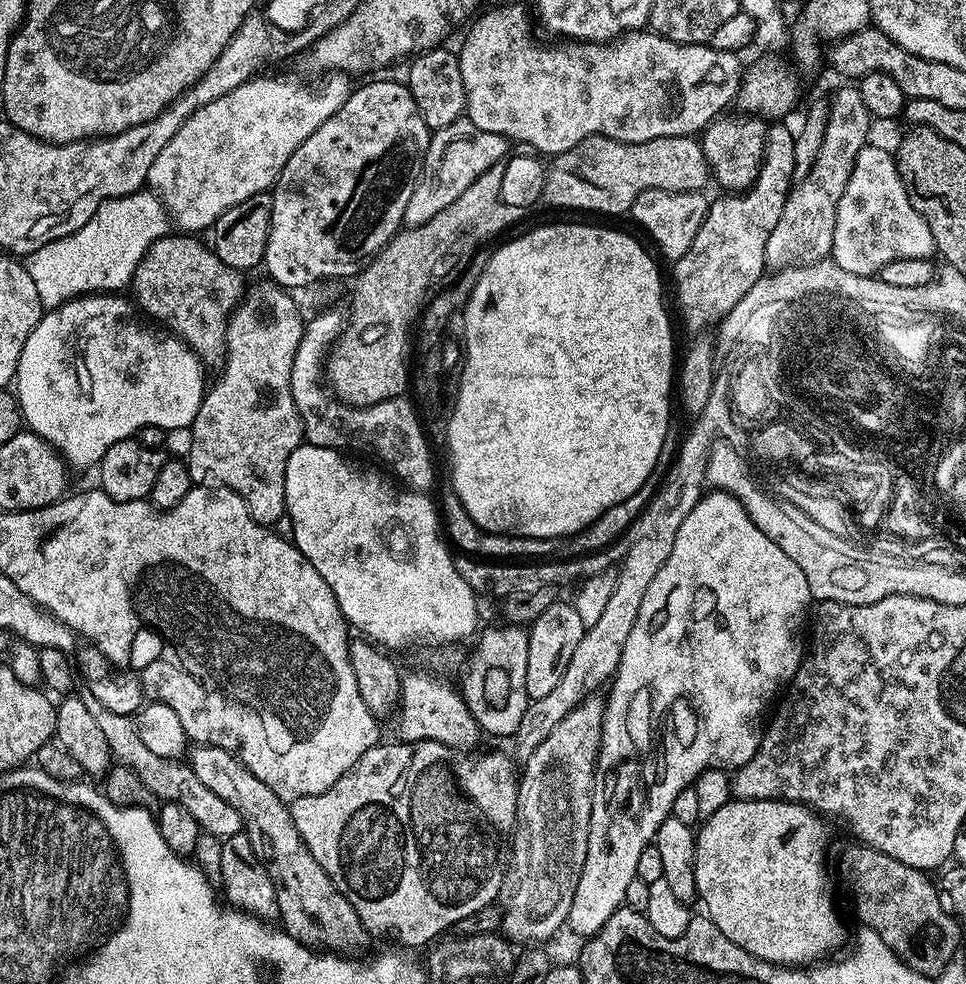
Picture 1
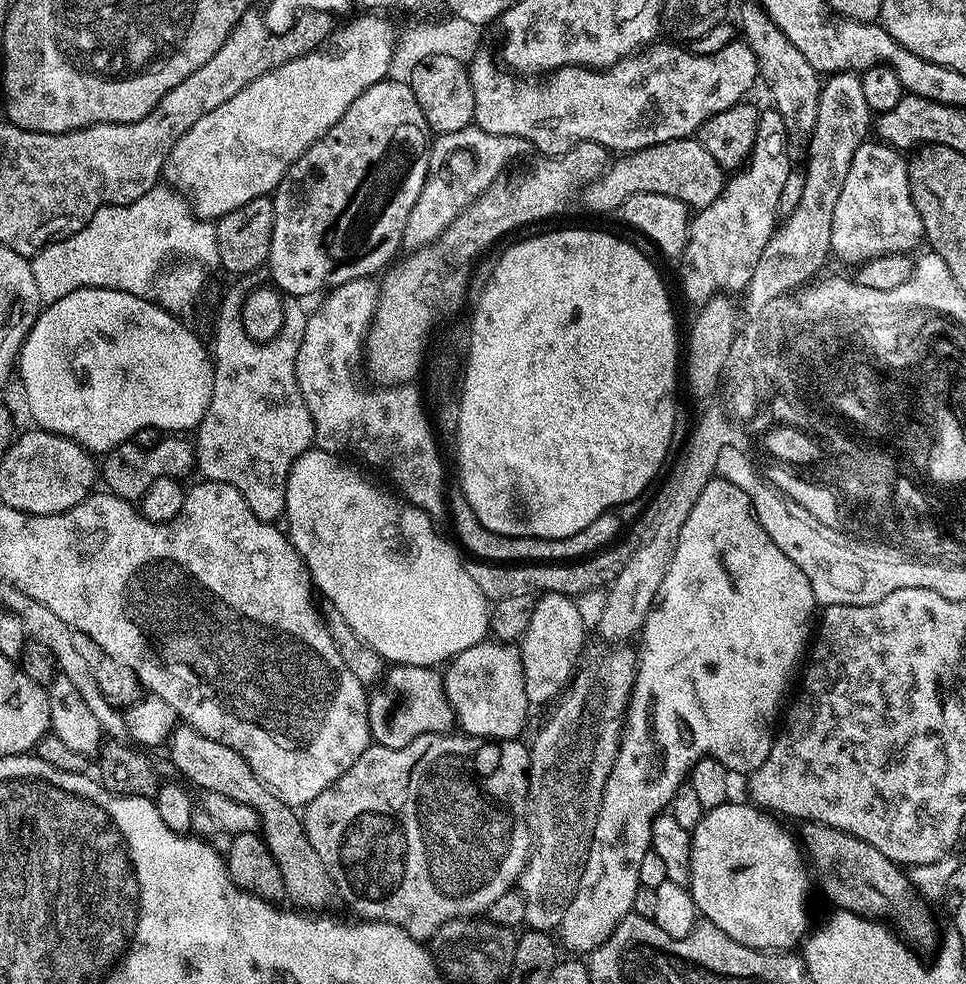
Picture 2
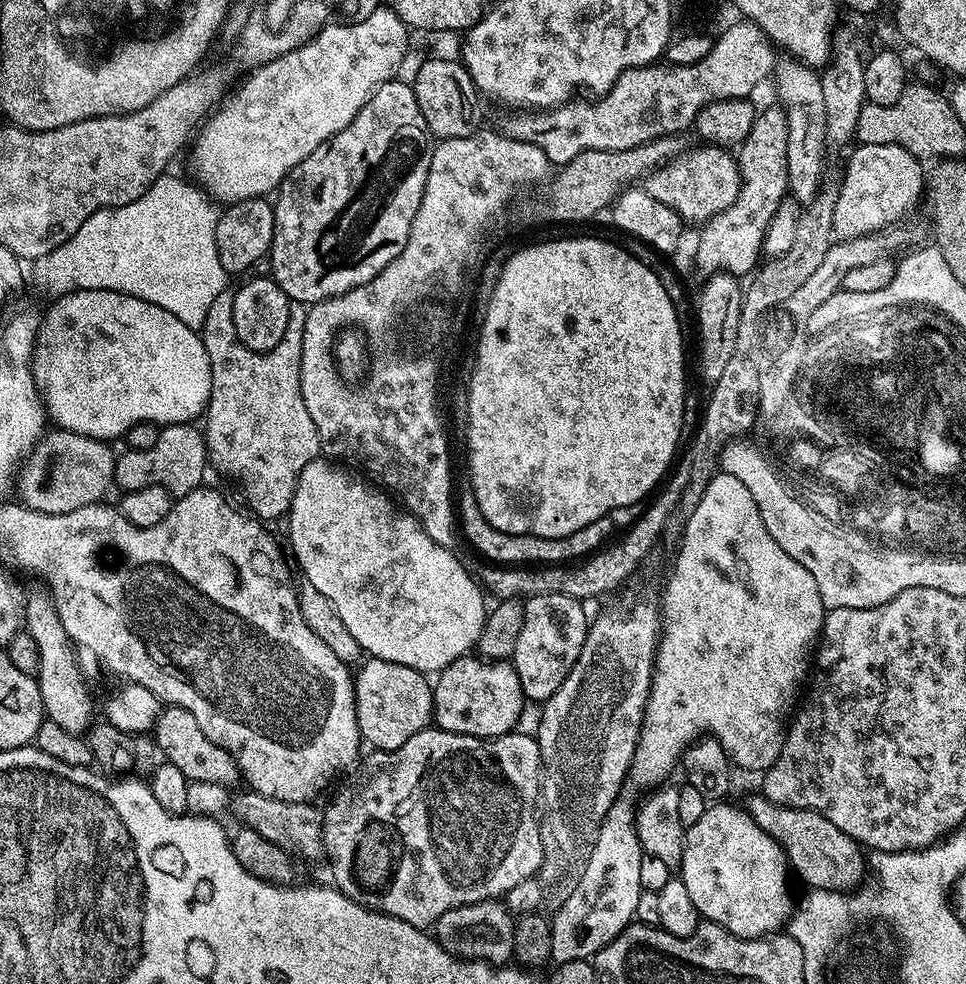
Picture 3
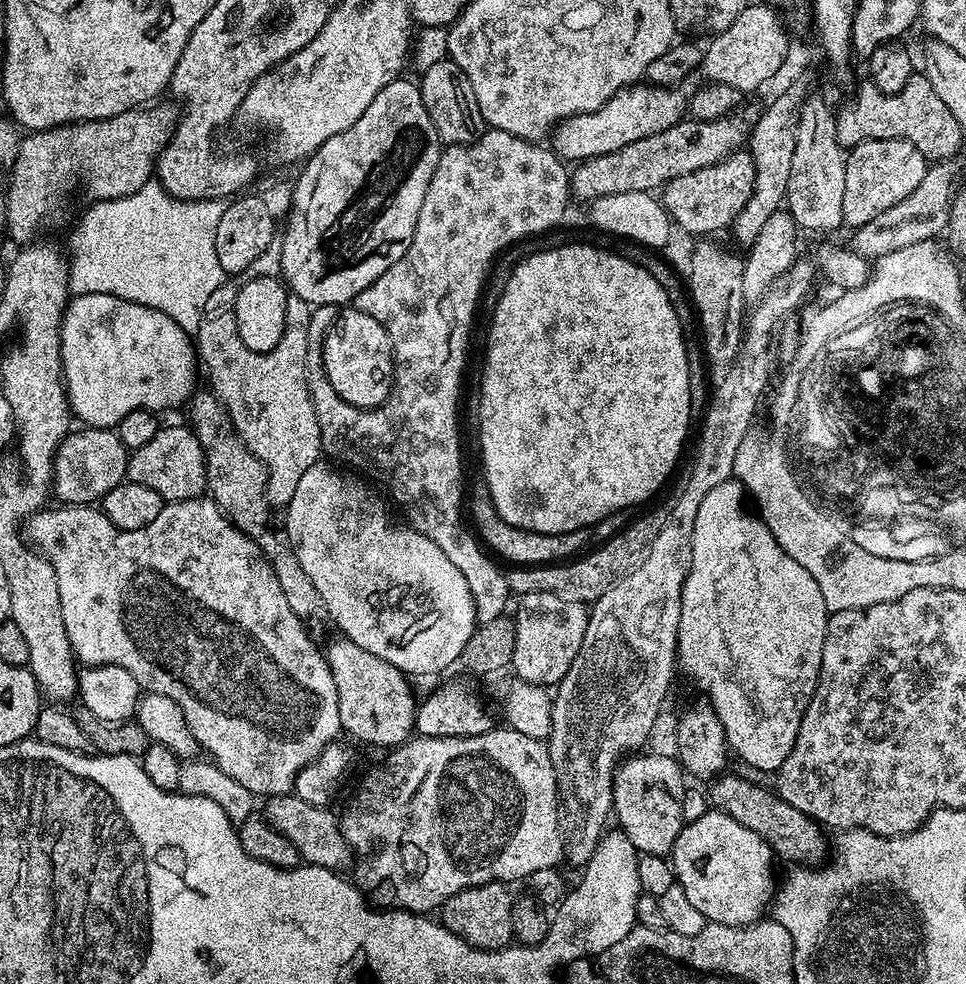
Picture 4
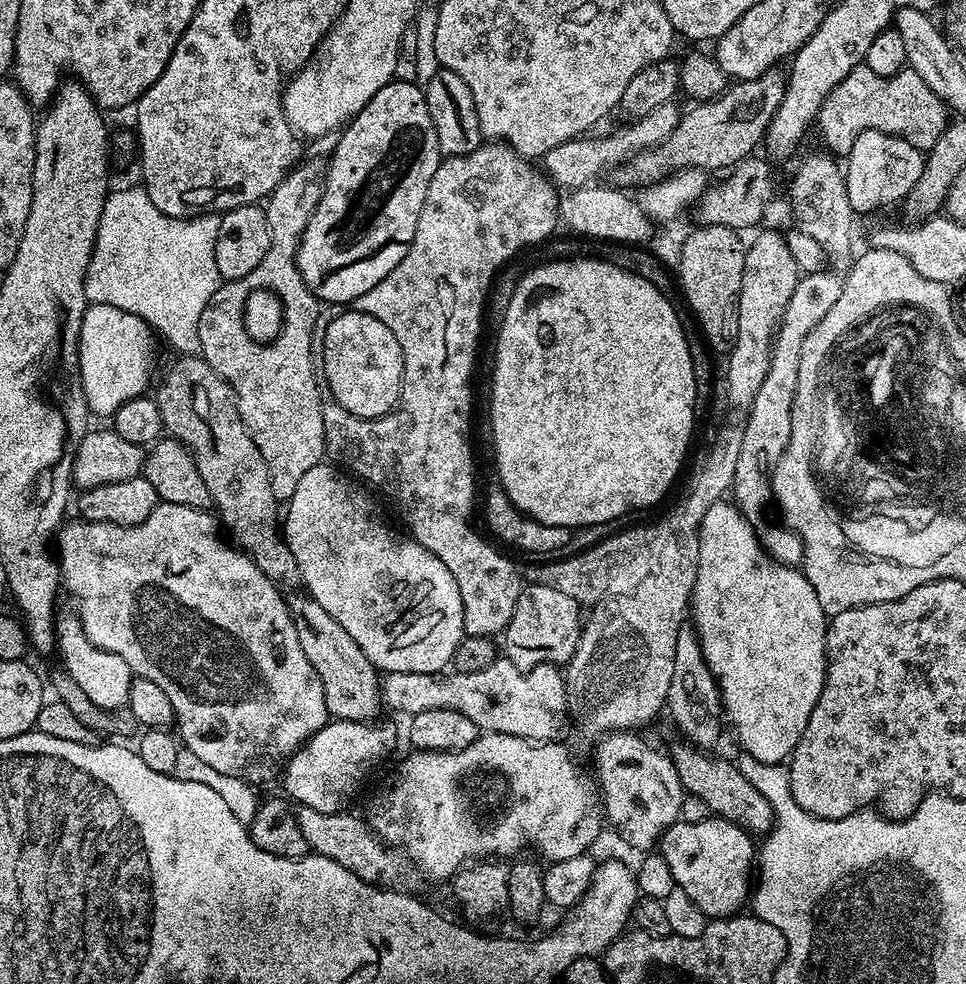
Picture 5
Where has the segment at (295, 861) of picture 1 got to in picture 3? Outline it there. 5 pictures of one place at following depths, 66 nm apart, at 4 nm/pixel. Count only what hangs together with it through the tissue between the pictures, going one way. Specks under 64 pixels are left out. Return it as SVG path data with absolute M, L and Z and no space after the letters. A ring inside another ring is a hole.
M175 706L161 707L156 714L154 739L159 755L167 763L178 766L178 770L182 770L182 774L190 782L197 780L225 786L241 783L242 777L232 755L214 742L210 742L210 738L206 738L206 734L198 730L198 722L194 722L190 710Z

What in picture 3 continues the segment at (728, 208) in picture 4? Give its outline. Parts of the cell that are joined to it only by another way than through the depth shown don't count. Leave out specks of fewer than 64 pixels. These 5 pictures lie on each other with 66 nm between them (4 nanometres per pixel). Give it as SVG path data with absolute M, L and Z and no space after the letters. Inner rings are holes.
M702 146L692 148L680 153L679 156L655 168L648 176L644 177L642 187L650 194L650 198L658 198L662 206L670 206L670 210L677 212L681 221L688 220L695 226L703 226L707 220L722 214L726 206L738 198L740 189L740 166L735 155L732 156L724 146Z

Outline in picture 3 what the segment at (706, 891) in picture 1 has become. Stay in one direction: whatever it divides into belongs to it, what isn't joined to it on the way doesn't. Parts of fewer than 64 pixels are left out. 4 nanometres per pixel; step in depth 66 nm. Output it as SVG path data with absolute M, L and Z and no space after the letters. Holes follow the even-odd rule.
M728 802L713 803L702 814L702 818L698 818L698 822L687 825L678 879L686 886L690 899L707 923L722 926L735 936L759 940L781 931L794 911L794 896L792 900L788 893L788 859L778 842L774 842L774 838L770 838L770 834L766 834L758 822L751 820L743 807L731 808L724 803Z

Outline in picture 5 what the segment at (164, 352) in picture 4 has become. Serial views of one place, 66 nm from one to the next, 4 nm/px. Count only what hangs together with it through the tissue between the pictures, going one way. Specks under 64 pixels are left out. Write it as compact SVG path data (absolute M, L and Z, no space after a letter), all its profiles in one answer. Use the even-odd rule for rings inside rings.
M91 304L84 309L80 326L80 381L88 411L93 417L111 416L126 402L145 395L153 383L152 371L156 368L157 333L142 317L108 304Z

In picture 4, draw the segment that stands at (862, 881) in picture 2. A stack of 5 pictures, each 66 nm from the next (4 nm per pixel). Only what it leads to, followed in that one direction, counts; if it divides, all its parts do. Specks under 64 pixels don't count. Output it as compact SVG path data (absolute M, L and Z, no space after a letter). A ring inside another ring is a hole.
M725 774L711 781L709 788L712 789L707 789L706 795L715 811L730 814L730 818L746 826L746 830L754 830L754 834L761 836L779 859L781 856L784 860L793 860L791 863L796 866L819 865L830 852L829 841L828 844L824 841L825 829L802 814L802 810L794 810L794 806L790 806L790 802L783 800L775 791L767 792L756 783L755 779Z

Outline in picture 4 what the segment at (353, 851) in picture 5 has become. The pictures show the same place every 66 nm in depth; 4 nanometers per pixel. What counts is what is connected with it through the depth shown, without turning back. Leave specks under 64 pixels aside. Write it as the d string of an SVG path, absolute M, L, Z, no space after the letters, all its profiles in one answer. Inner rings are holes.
M295 794L269 796L265 804L268 805L265 806L263 815L266 817L268 825L281 832L286 838L290 838L290 842L294 842L304 864L344 870L347 864L349 867L353 863L353 849L347 838L344 837L341 821L331 812L333 810L331 807L319 808L310 802L302 802L302 798L298 798Z

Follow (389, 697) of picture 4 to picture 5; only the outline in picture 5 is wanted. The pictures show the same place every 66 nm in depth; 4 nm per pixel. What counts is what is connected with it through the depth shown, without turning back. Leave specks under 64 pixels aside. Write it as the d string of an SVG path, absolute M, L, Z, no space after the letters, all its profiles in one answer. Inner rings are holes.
M289 597L289 612L295 629L298 630L298 640L305 651L306 658L314 666L323 683L323 692L326 694L326 706L329 715L335 720L373 721L377 716L378 706L382 704L380 691L380 674L373 663L362 653L354 638L347 634L338 622L318 604L312 597Z

